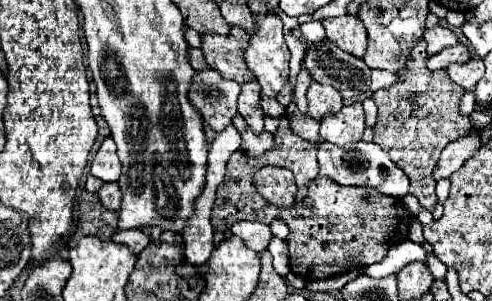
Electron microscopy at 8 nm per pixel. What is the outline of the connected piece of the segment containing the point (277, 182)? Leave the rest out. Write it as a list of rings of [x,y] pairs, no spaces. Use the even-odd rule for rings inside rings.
[[[264,166],[254,176],[254,186],[280,208],[280,220],[290,228],[286,238],[290,248],[290,270],[306,282],[322,280],[330,276],[330,270],[350,270],[380,262],[392,244],[408,240],[410,214],[402,200],[384,196],[374,188],[338,186],[330,178],[314,178],[308,184],[304,202],[296,202],[298,186],[294,174],[288,168]]]

